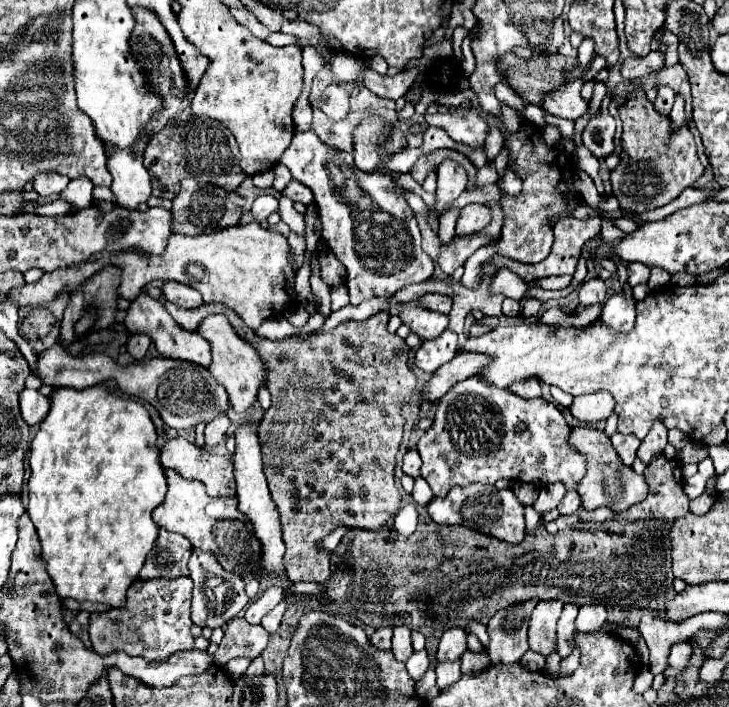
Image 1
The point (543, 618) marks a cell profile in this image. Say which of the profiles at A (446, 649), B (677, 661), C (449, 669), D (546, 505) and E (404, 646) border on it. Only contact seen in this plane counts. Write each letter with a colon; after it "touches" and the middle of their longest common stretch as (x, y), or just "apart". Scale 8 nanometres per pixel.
A: apart
B: apart
C: apart
D: apart
E: apart

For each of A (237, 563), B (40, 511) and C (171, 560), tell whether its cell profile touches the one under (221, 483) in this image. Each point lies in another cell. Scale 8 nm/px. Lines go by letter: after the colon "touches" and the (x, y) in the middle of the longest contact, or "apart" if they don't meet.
A: touches (200, 482)
B: touches (159, 461)
C: apart

